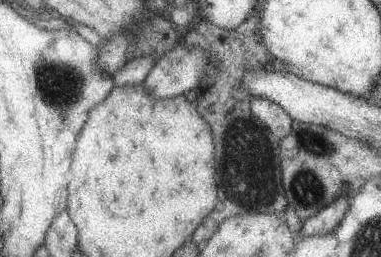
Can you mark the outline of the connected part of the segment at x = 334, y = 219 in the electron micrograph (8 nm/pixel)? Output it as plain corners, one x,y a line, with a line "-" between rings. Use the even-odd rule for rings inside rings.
347,196
338,197
313,217
306,219
302,223
299,239
307,236
322,236
332,232
341,223
347,211
348,199

